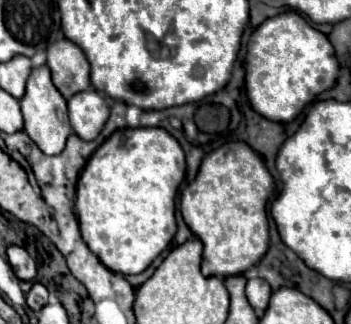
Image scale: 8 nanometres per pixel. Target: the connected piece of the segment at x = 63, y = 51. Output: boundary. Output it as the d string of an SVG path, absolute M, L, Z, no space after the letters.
M58 40L48 46L48 68L52 70L54 86L66 100L90 88L90 64L84 52L70 40Z

